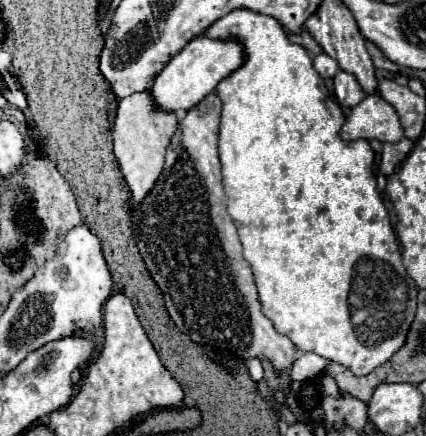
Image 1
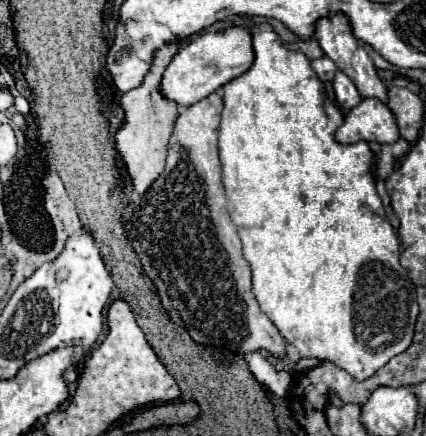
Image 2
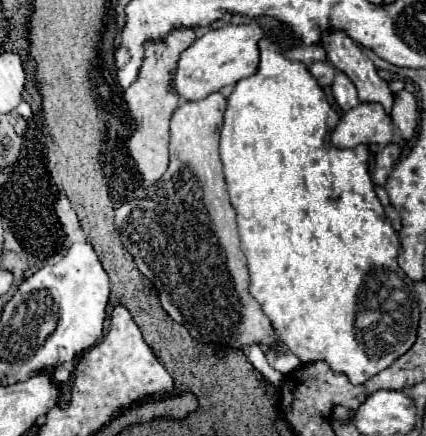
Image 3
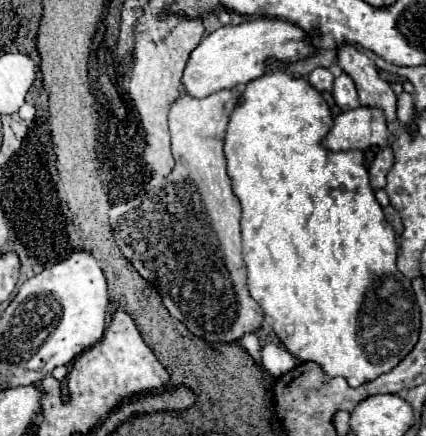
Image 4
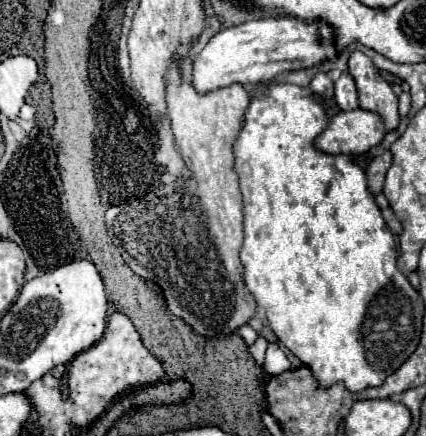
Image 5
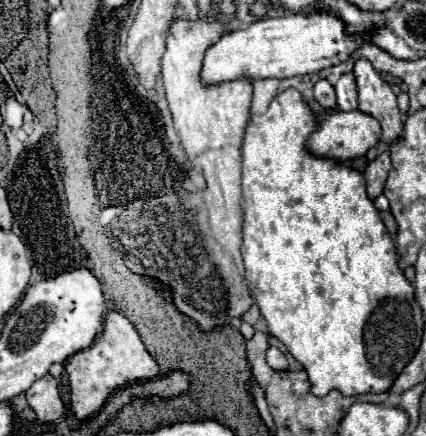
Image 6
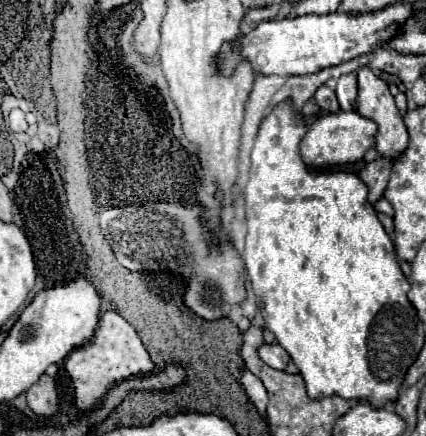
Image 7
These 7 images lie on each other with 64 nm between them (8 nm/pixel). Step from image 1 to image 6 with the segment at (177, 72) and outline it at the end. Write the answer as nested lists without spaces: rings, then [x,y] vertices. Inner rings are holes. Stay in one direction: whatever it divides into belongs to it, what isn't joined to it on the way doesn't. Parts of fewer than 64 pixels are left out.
[[[286,14],[256,20],[244,30],[224,34],[212,48],[208,48],[200,80],[204,86],[216,86],[238,78],[260,80],[320,72],[322,68],[348,60],[348,56],[366,42],[362,36],[348,36],[344,30],[344,22],[332,14]]]

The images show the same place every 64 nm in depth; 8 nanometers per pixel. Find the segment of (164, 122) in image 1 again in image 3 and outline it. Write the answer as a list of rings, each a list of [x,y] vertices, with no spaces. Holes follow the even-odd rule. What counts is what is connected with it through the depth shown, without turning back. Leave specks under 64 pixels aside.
[[[178,28],[178,30],[172,30],[164,40],[148,42],[140,74],[138,74],[136,82],[128,90],[124,90],[124,100],[128,104],[130,116],[136,122],[134,132],[128,138],[124,138],[124,146],[130,154],[130,158],[134,160],[134,168],[142,178],[143,187],[149,187],[160,180],[160,176],[168,168],[168,138],[170,138],[168,122],[170,122],[174,110],[180,106],[180,98],[172,90],[172,72],[176,68],[180,54],[194,40],[196,40],[194,30]]]

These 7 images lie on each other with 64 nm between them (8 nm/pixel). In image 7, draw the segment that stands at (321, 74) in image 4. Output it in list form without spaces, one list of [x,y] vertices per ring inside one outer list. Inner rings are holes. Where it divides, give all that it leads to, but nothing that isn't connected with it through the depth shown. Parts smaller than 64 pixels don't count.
[[[322,84],[322,86],[316,90],[314,98],[316,98],[318,106],[320,106],[322,110],[326,110],[326,112],[338,112],[338,110],[340,110],[334,90],[330,90],[326,84]]]

